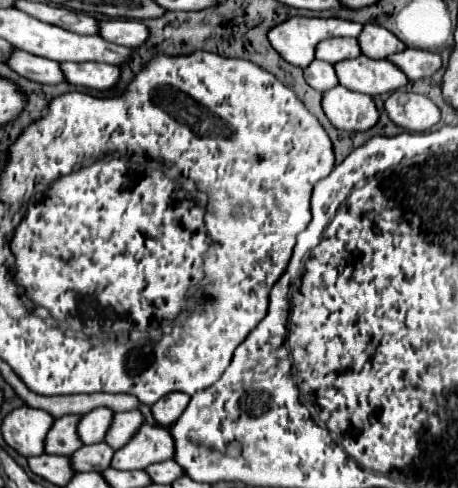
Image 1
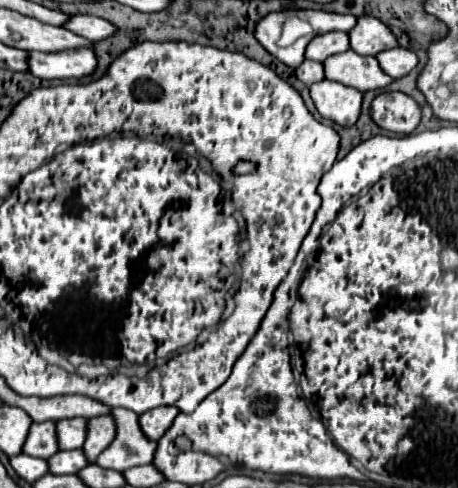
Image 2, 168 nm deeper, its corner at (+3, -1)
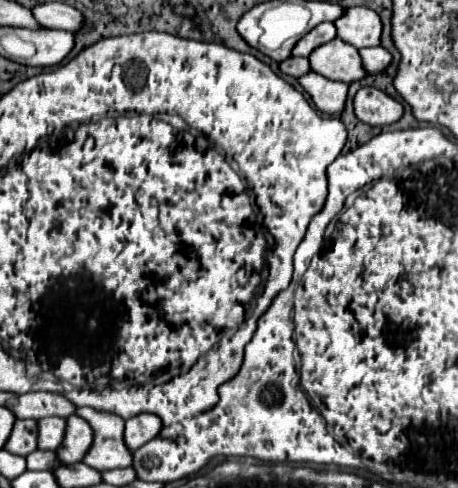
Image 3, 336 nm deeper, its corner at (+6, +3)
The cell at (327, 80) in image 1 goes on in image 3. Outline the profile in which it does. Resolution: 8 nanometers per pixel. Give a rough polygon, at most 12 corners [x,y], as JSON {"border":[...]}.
{"border":[[289,57],[279,63],[281,73],[301,77],[311,71],[309,59]]}

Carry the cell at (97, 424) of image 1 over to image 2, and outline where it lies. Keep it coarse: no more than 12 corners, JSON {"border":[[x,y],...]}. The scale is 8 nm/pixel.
{"border":[[64,419],[56,423],[60,449],[84,445],[88,419]]}

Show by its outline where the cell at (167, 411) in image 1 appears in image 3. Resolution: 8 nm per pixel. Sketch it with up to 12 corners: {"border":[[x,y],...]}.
{"border":[[149,413],[125,421],[125,445],[135,451],[161,431]]}

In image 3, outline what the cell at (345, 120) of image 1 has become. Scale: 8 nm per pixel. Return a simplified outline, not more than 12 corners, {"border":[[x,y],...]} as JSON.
{"border":[[305,73],[301,87],[327,115],[345,109],[347,85]]}

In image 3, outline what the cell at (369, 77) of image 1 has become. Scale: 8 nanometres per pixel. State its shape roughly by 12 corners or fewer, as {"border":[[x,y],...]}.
{"border":[[341,39],[309,55],[311,71],[331,81],[365,77],[357,49]]}

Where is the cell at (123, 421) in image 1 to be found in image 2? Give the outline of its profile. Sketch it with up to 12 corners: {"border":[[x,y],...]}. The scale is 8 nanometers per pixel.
{"border":[[112,415],[92,417],[84,453],[88,461],[114,441]]}

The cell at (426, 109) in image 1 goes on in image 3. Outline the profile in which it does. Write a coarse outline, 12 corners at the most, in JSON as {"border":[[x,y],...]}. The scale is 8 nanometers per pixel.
{"border":[[361,87],[355,115],[367,125],[391,125],[403,105],[375,87]]}

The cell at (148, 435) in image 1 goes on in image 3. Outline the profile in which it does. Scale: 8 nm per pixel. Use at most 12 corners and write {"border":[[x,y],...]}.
{"border":[[79,407],[93,429],[83,463],[121,469],[133,461],[121,417]]}

